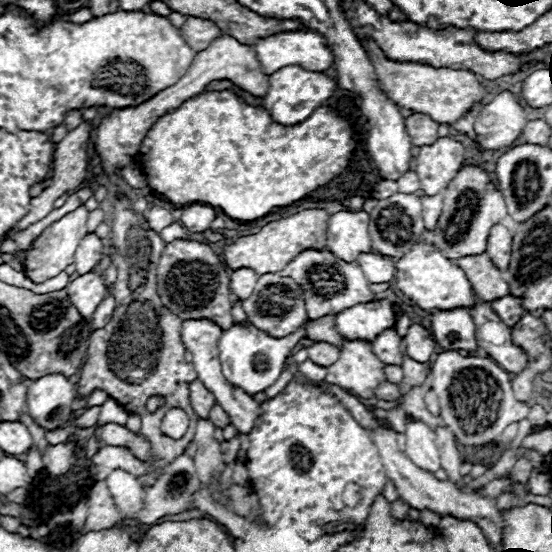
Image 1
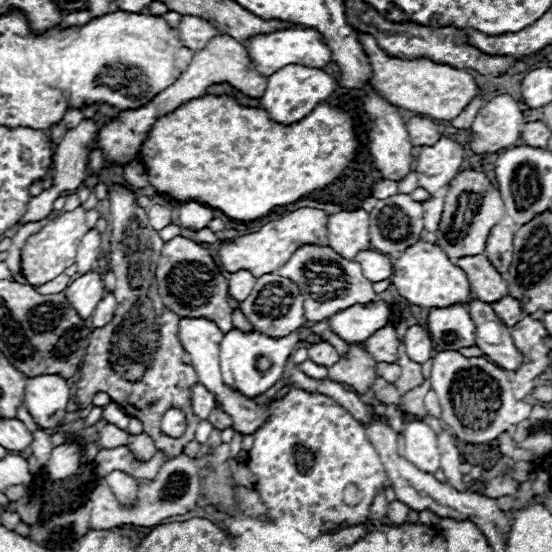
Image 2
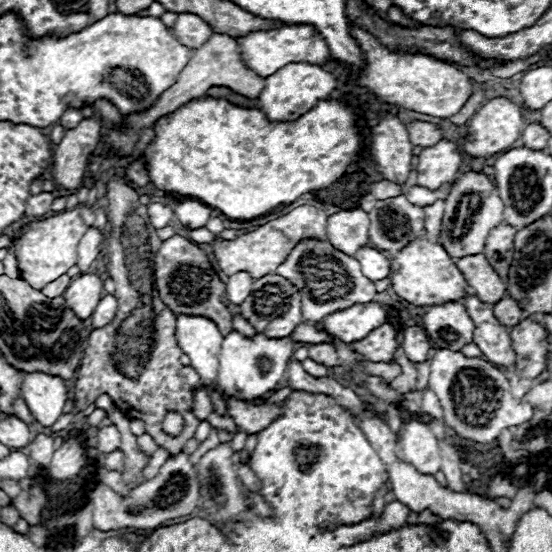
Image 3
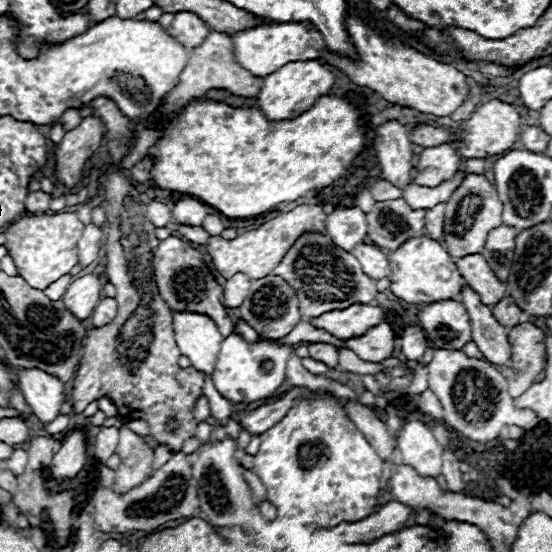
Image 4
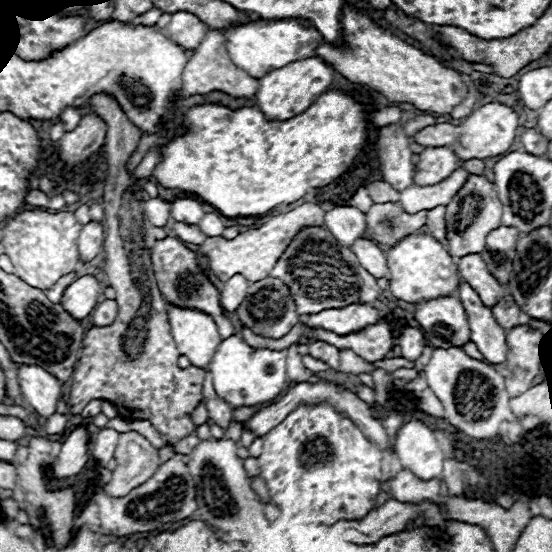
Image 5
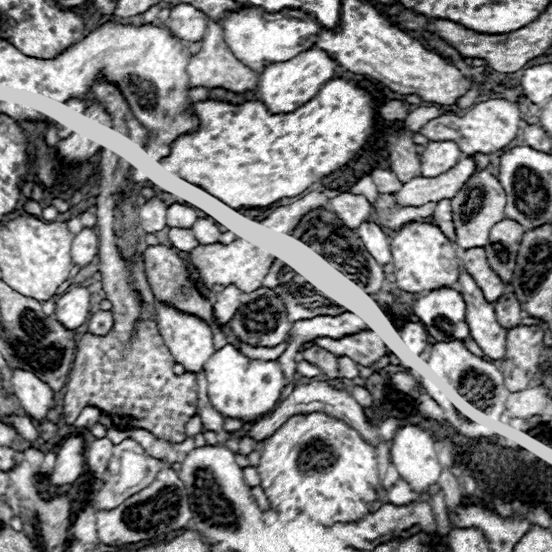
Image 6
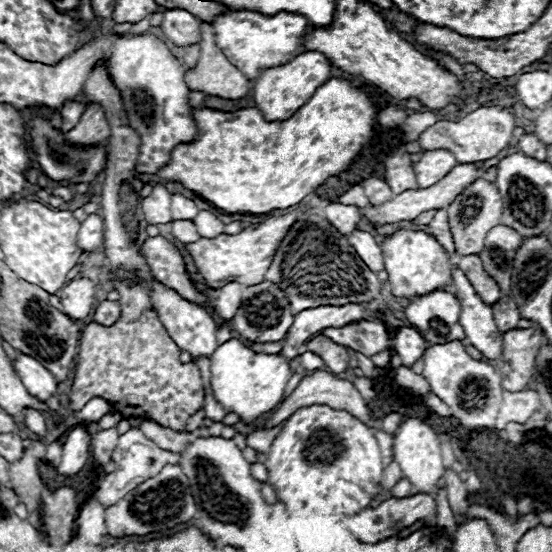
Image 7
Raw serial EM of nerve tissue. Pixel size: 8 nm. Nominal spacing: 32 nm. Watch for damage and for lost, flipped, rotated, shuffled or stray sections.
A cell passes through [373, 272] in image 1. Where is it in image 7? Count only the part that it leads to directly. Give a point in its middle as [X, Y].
[371, 254]

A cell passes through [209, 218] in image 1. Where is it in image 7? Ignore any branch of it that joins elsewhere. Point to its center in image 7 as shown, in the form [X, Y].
[183, 209]

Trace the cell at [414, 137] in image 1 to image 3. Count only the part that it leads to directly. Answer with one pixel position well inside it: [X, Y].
[423, 134]

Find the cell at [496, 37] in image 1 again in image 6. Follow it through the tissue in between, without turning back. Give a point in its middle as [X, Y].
[507, 54]

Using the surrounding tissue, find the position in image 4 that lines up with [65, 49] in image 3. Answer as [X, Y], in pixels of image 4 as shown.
[65, 49]

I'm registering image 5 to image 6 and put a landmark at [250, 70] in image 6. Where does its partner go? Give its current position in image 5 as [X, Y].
[246, 76]

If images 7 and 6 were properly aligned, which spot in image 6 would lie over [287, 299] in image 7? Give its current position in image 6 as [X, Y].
[282, 308]

